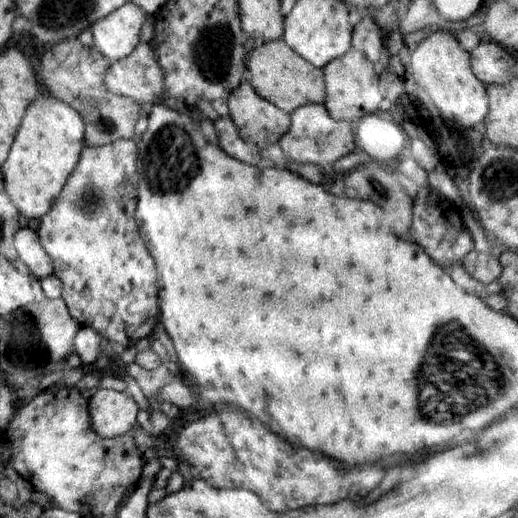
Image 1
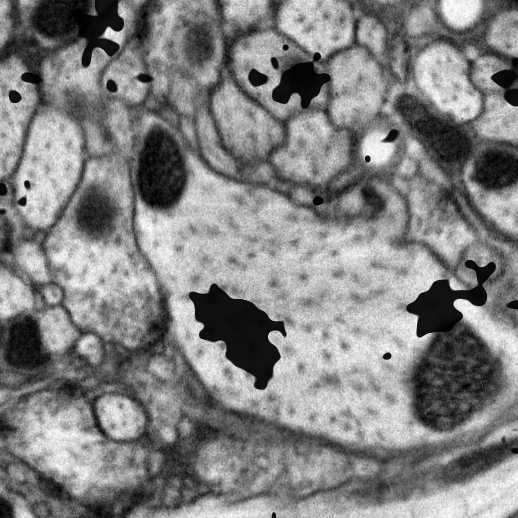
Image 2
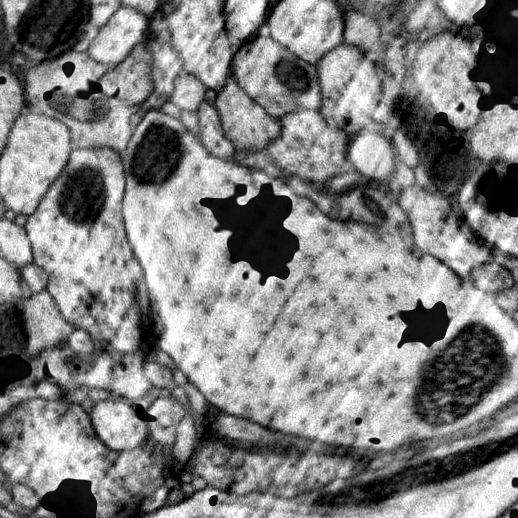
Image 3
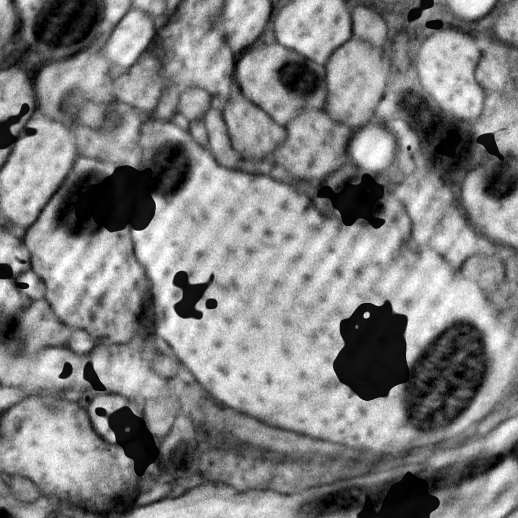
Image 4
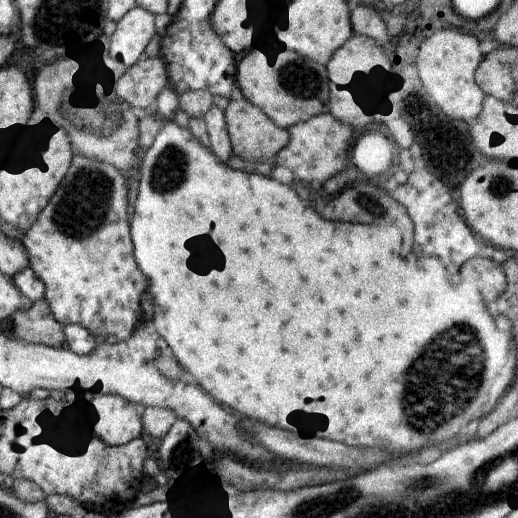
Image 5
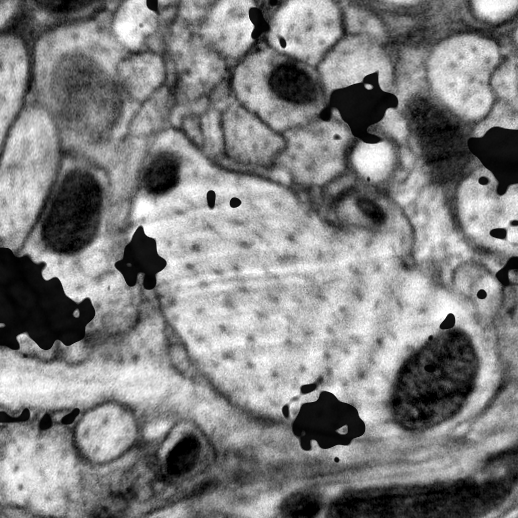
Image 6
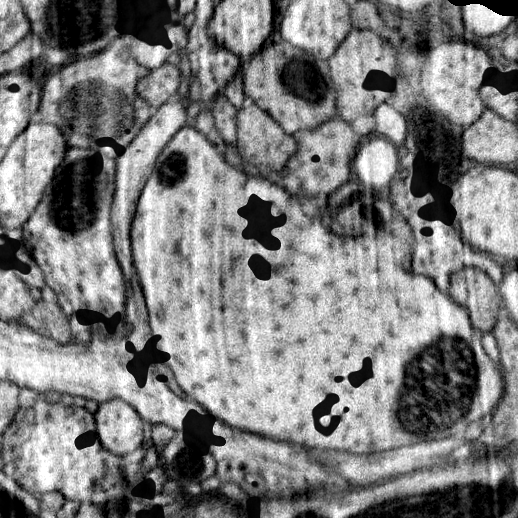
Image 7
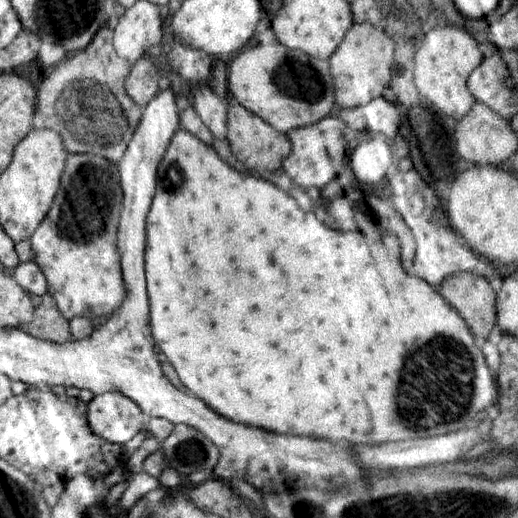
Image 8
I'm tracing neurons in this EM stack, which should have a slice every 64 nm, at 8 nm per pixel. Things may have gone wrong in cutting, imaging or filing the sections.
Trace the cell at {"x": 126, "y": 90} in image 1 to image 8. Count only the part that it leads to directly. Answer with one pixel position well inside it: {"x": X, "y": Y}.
{"x": 142, "y": 82}

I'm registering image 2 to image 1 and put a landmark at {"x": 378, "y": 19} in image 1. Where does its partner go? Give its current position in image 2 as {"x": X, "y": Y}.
{"x": 382, "y": 18}

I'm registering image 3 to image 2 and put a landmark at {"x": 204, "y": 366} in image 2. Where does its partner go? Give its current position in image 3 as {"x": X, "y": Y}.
{"x": 202, "y": 375}

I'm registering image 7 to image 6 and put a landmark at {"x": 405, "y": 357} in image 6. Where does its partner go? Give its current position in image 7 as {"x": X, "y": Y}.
{"x": 408, "y": 361}

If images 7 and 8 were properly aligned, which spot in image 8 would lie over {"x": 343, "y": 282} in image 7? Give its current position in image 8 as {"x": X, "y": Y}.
{"x": 338, "y": 272}

